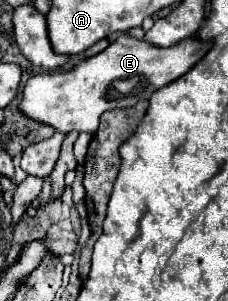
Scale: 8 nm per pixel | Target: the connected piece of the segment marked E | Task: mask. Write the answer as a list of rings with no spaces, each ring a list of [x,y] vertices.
[[[123,34],[101,54],[79,62],[69,72],[43,72],[33,76],[23,88],[19,110],[37,122],[61,130],[63,134],[71,130],[95,134],[103,112],[131,108],[139,100],[149,100],[155,90],[191,70],[209,52],[209,48],[211,42],[203,42],[197,36],[189,36],[173,46],[161,48]]]

